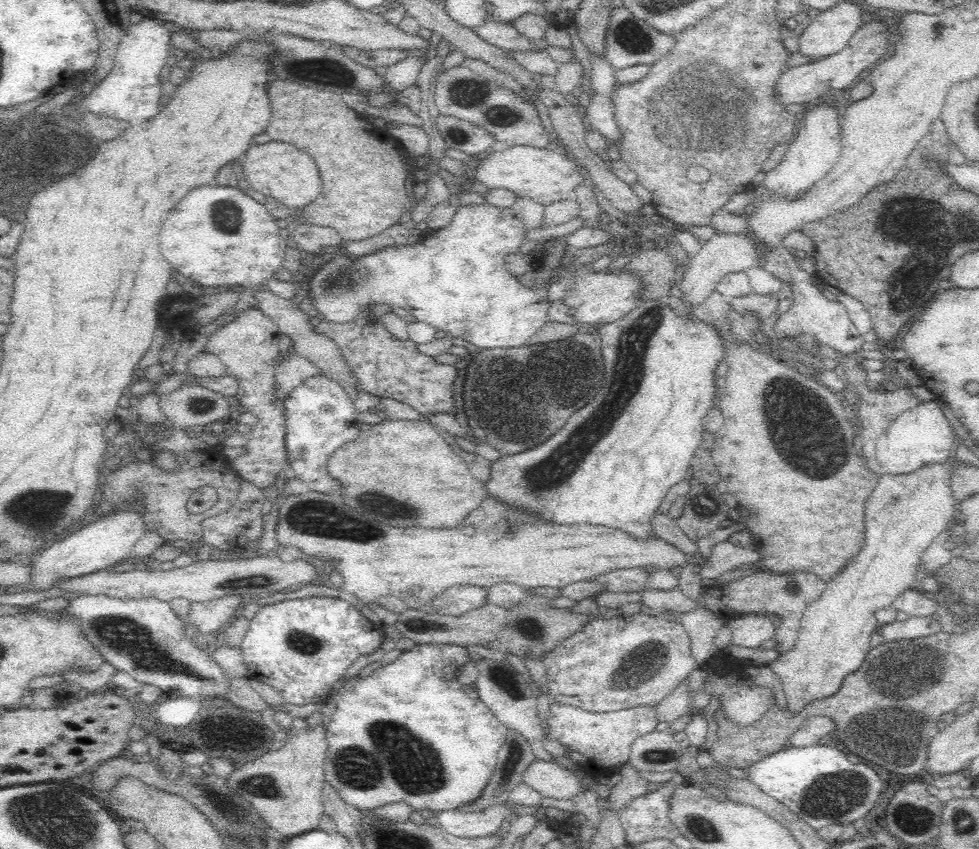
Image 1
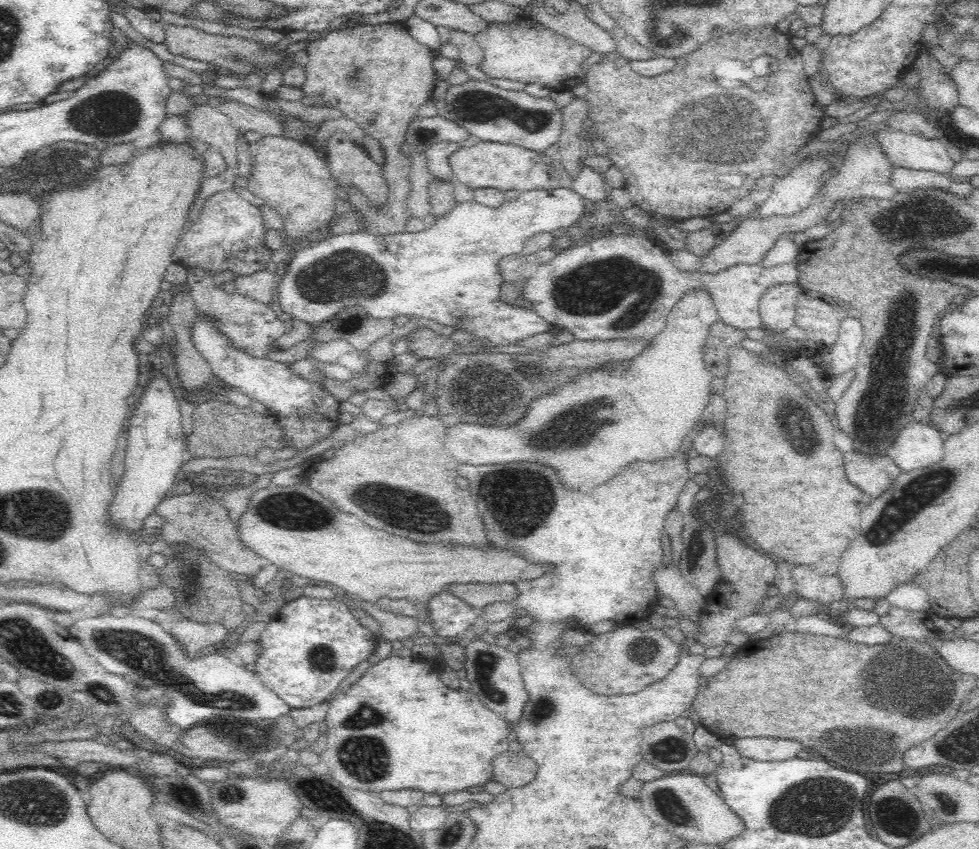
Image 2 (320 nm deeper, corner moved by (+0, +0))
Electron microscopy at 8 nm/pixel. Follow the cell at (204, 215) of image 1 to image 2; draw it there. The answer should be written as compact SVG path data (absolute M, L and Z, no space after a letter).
M233 189L209 196L199 219L183 228L173 256L185 266L201 266L214 275L217 272L232 270L236 274L246 276L256 270L264 270L270 262L272 251L264 245L266 230L260 210L242 199Z

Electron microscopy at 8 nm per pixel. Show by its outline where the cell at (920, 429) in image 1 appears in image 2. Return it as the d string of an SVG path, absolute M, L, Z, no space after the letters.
M927 421L911 422L898 432L887 455L902 472L938 464L944 456L944 435Z

